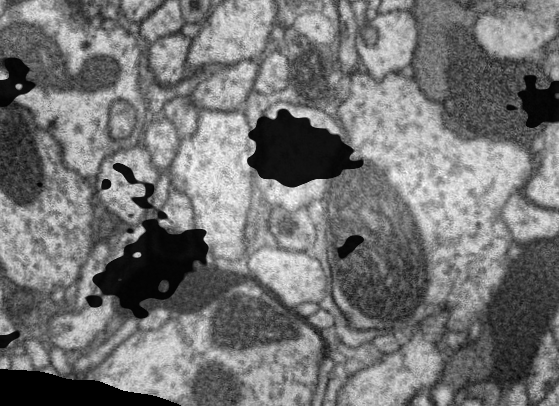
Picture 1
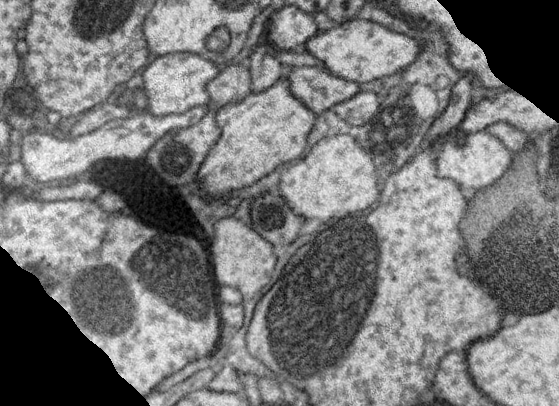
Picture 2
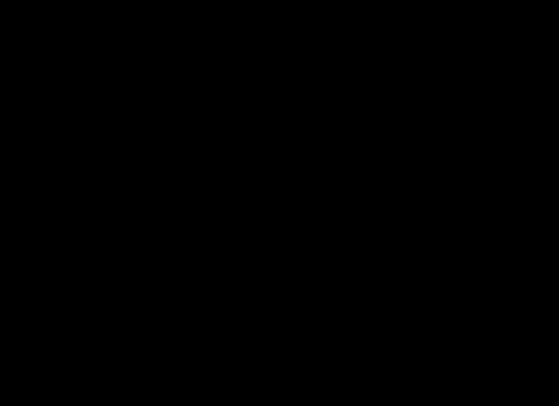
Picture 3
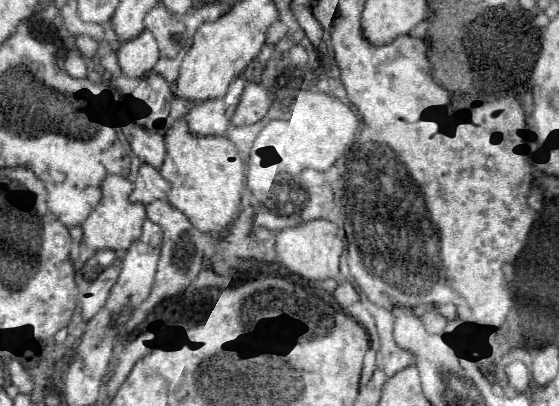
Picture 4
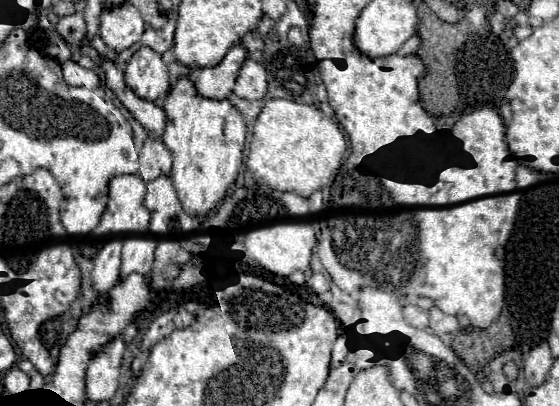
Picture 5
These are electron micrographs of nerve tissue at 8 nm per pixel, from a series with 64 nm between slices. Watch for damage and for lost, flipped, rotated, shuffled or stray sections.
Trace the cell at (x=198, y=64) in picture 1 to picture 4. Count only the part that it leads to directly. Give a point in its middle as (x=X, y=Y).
(x=221, y=52)

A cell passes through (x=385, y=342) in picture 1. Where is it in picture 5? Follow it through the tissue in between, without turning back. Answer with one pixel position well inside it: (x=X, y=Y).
(x=417, y=317)

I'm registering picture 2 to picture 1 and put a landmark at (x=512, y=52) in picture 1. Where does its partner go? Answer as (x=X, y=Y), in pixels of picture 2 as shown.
(x=552, y=252)

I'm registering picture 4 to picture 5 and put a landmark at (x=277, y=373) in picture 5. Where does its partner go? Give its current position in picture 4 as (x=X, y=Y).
(x=300, y=385)

